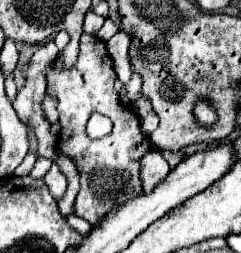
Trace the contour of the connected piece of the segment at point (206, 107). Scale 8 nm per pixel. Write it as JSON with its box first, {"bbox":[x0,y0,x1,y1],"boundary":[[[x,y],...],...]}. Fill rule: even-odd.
{"bbox":[193,97,217,127],"boundary":[[[209,97],[199,99],[199,101],[195,103],[193,113],[195,113],[197,125],[201,125],[201,127],[211,127],[211,125],[217,121],[217,111],[215,111],[215,107],[213,107],[213,103],[211,103]]]}

